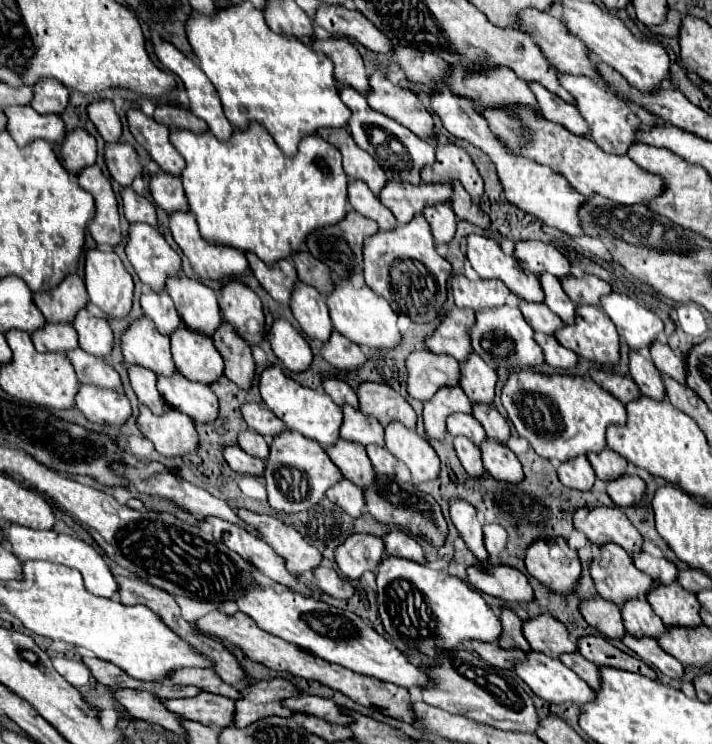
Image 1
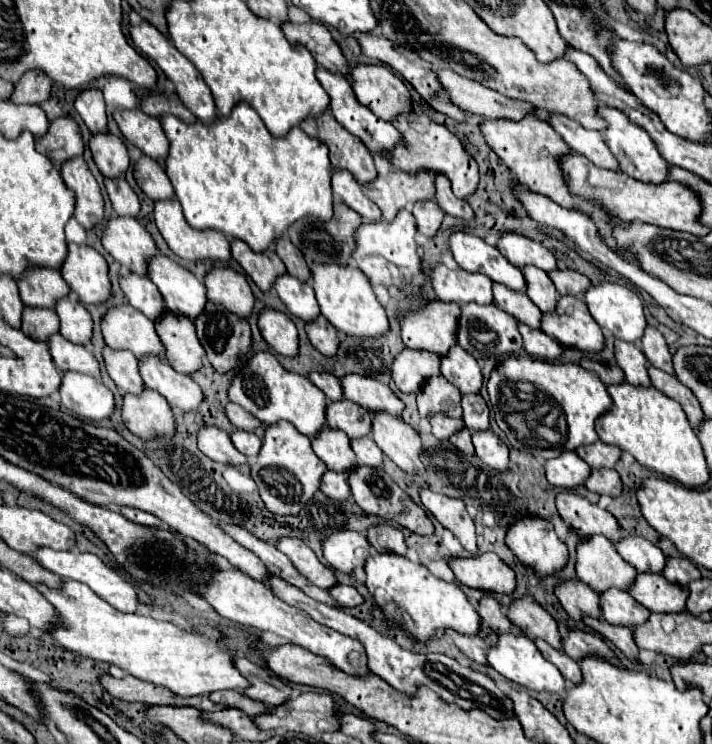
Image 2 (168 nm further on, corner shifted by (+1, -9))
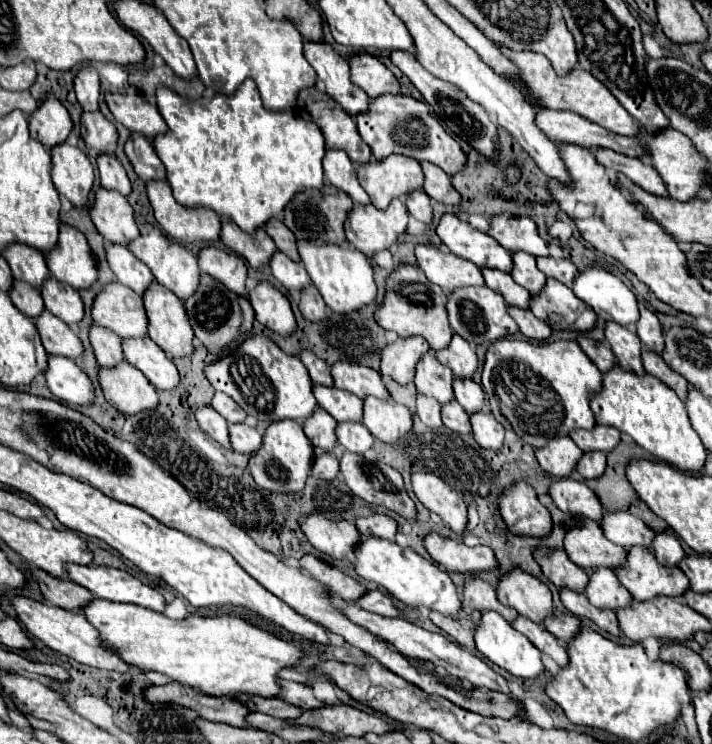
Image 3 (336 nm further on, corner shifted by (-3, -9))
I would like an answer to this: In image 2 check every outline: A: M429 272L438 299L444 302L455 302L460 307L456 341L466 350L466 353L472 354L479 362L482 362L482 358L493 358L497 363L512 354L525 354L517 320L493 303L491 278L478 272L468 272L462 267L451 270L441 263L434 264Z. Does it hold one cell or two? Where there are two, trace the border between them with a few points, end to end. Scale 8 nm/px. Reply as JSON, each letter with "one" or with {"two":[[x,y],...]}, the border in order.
{"A":{"two":[[492,303],[479,304],[475,301],[468,301],[465,304],[459,305]]}}

